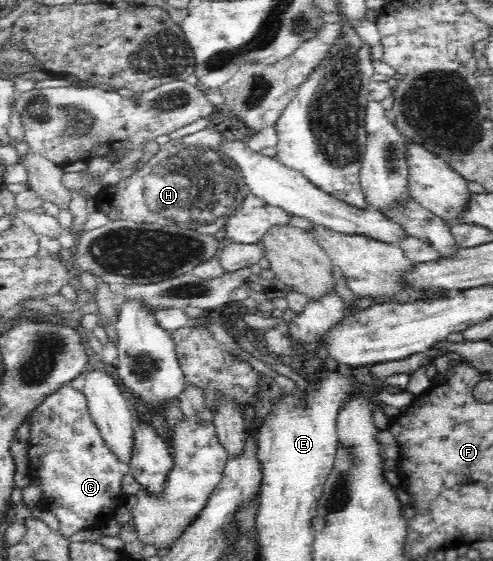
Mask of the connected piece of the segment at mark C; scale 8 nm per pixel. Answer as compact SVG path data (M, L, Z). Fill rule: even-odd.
M62 385L33 411L29 421L30 470L42 494L38 507L56 516L64 536L105 524L115 509L125 504L122 480L130 472L130 465L107 445L89 414L83 392Z

